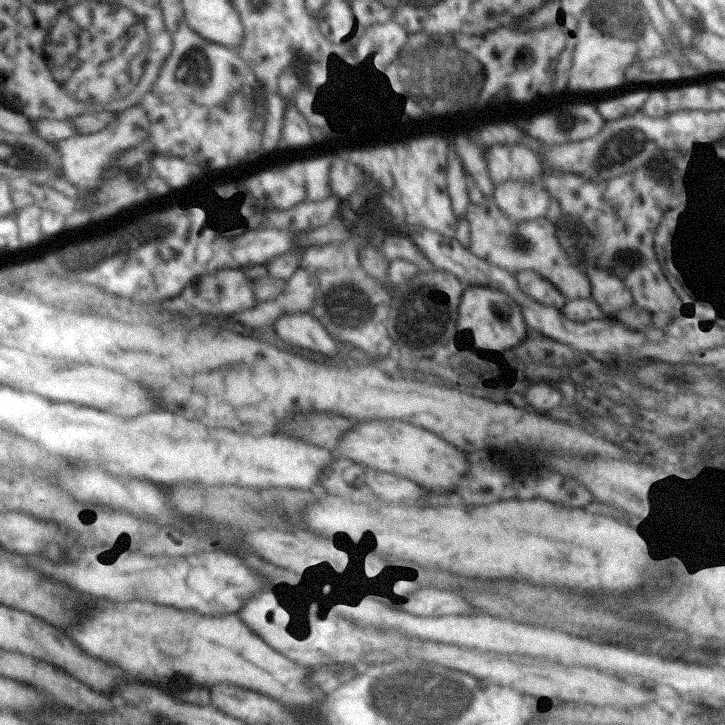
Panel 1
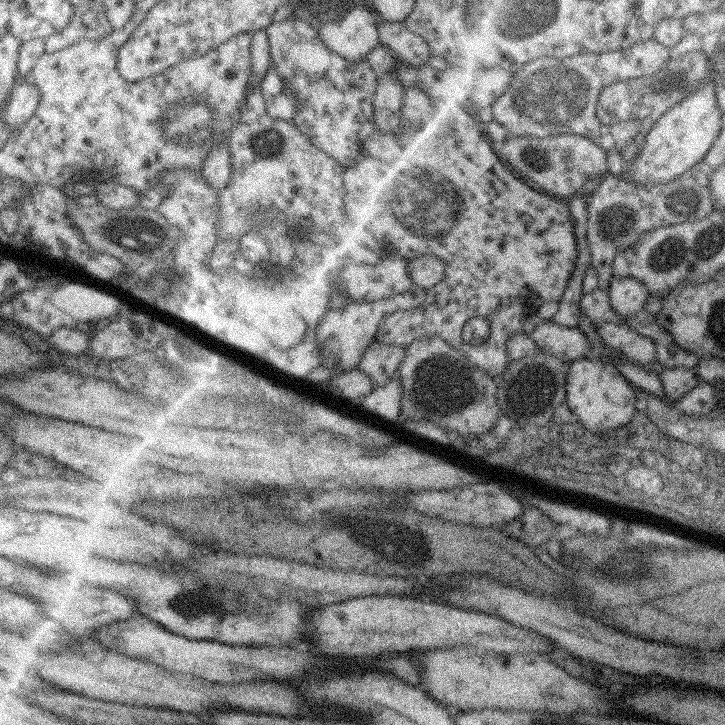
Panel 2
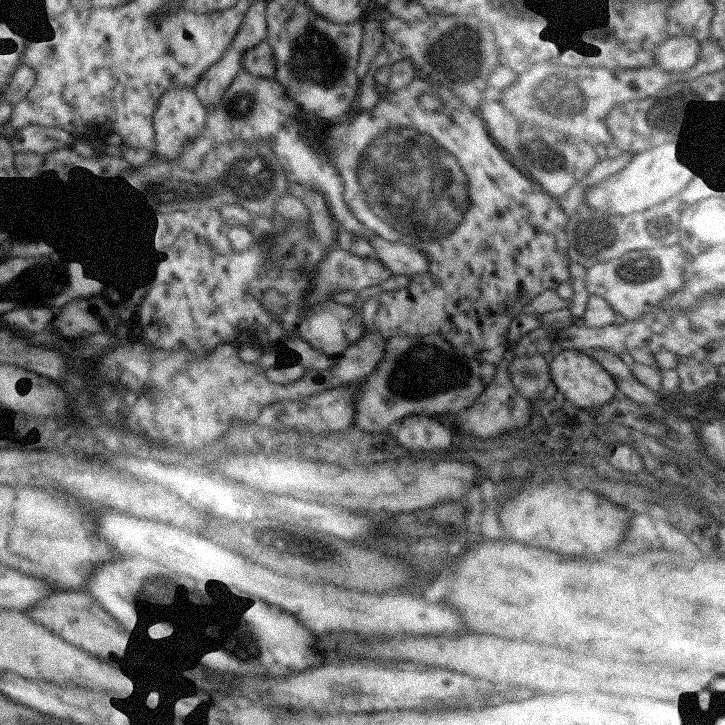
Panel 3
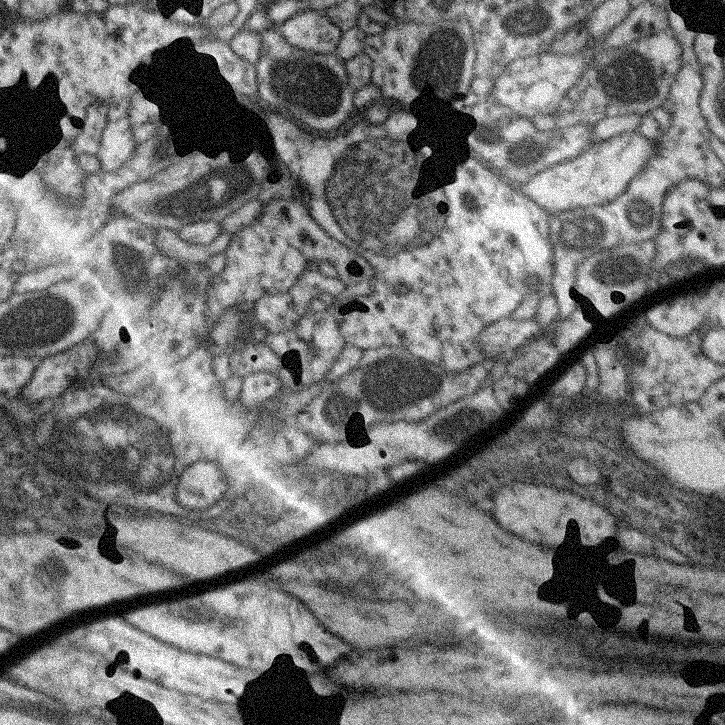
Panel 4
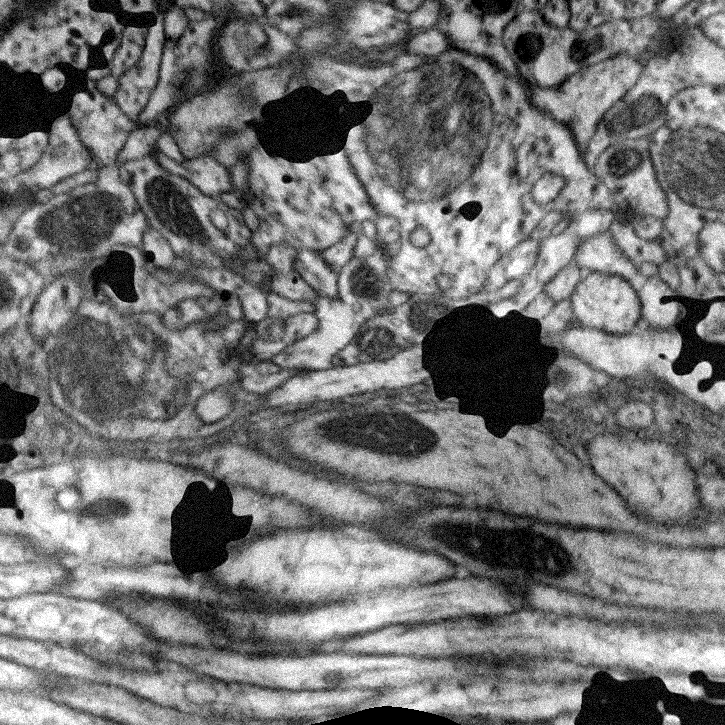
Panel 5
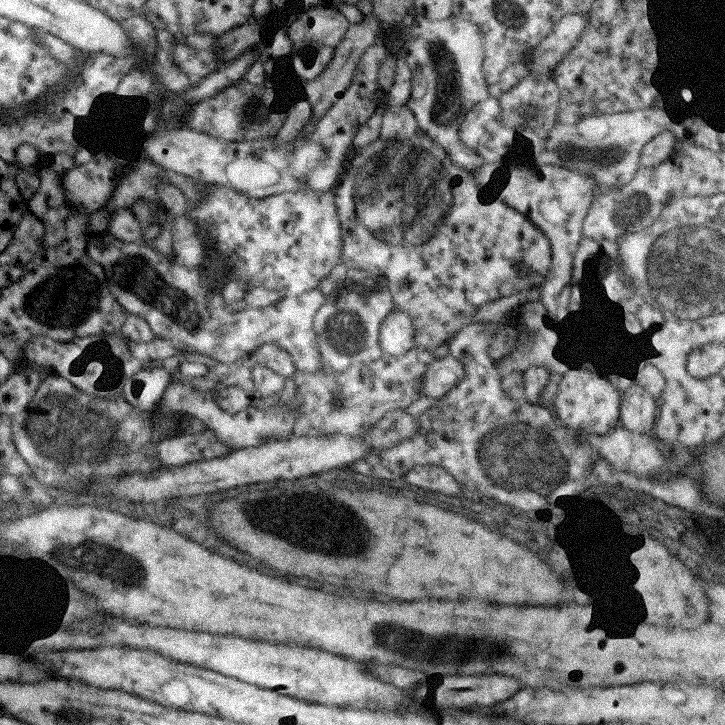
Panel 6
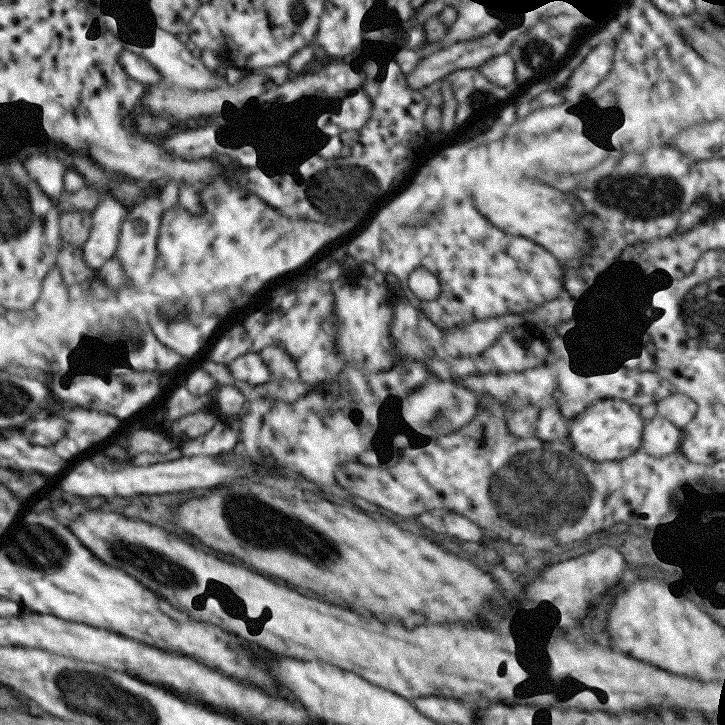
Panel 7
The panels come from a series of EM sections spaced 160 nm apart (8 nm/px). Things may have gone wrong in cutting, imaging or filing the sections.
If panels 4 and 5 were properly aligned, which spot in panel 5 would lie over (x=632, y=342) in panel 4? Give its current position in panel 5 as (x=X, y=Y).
(x=677, y=262)

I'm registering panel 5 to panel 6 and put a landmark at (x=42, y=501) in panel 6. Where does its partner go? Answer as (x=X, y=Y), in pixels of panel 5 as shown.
(x=74, y=458)

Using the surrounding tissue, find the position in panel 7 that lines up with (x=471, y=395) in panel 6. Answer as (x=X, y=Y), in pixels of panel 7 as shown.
(x=482, y=428)

